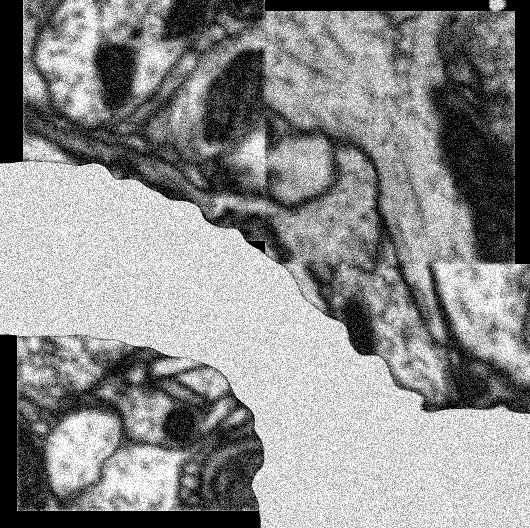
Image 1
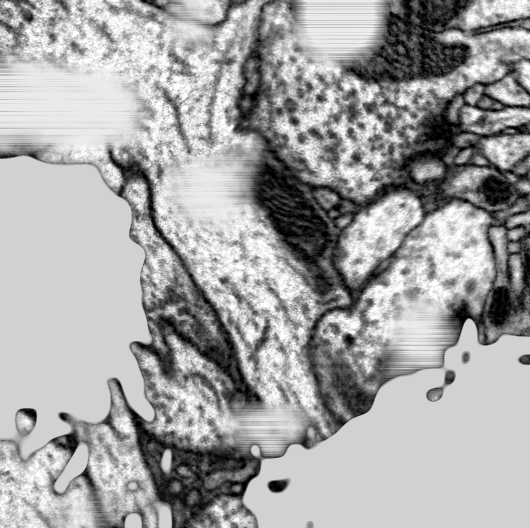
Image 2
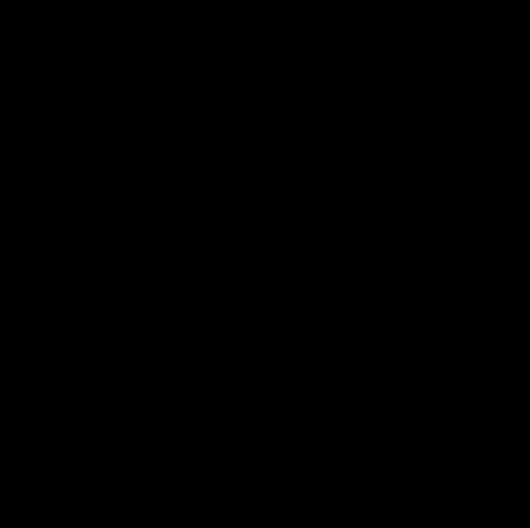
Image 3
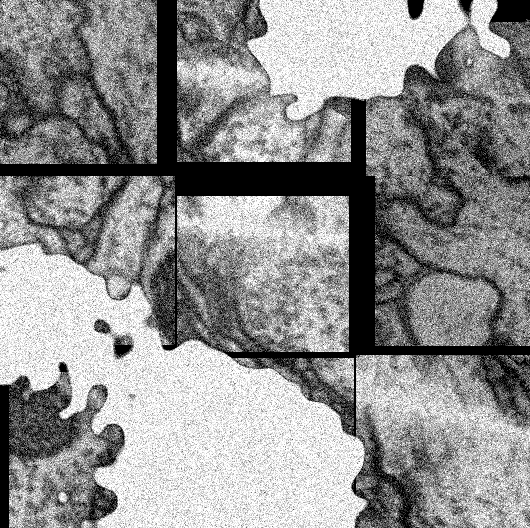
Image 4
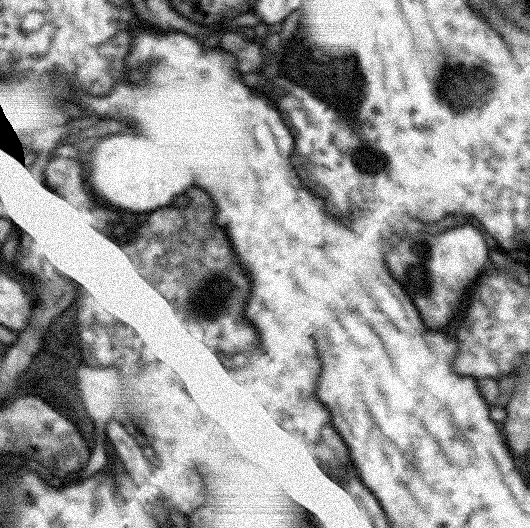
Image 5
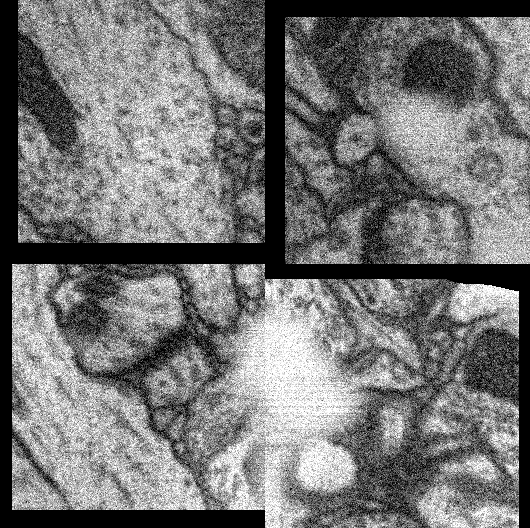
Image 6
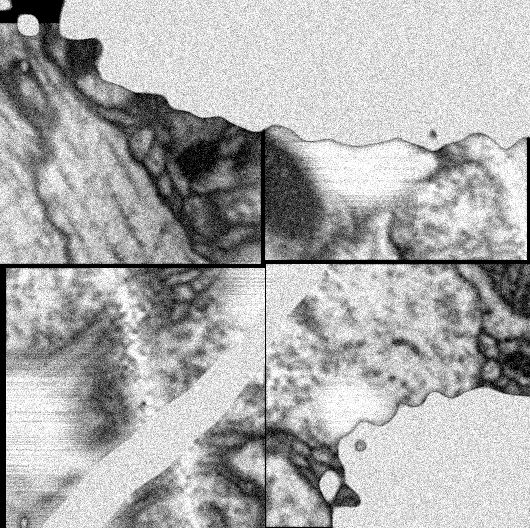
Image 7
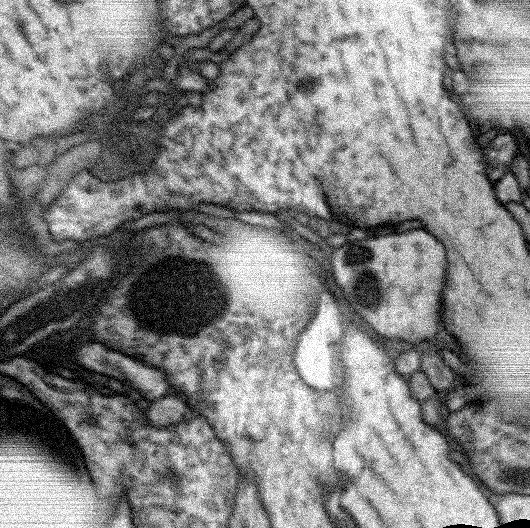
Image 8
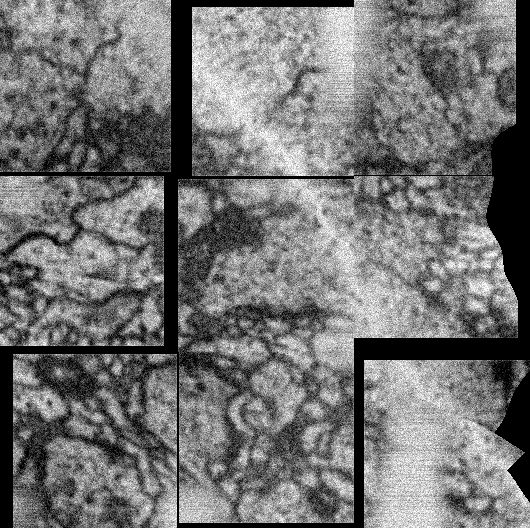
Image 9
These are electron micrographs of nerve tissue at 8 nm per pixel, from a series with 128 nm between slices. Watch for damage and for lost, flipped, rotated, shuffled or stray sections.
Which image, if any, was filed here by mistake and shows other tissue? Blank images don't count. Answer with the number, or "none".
9

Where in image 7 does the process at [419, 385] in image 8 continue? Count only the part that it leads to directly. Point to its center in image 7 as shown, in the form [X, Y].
[156, 163]

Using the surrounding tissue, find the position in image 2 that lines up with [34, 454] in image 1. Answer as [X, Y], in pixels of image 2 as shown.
[328, 237]

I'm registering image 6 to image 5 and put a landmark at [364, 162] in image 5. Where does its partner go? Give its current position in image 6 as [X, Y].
[78, 167]

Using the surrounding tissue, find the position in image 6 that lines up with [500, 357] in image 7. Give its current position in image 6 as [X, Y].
[227, 122]

